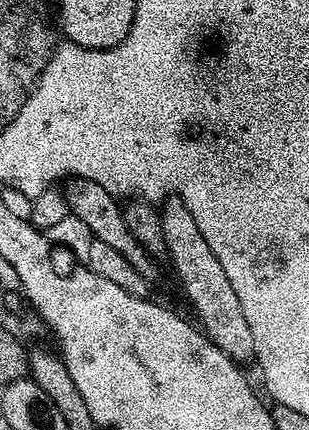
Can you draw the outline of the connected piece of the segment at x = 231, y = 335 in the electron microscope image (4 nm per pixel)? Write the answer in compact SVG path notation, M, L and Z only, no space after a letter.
M170 198L161 205L160 217L162 238L166 243L165 255L170 256L170 264L182 283L182 292L198 315L197 323L201 331L206 333L215 346L224 350L230 360L253 361L255 354L252 330L248 330L248 318L244 318L244 310L240 310L240 298L236 298L236 290L232 290L232 282L228 282L224 266L216 262L216 254L212 254L208 242L204 242L192 214L188 214L182 200Z

